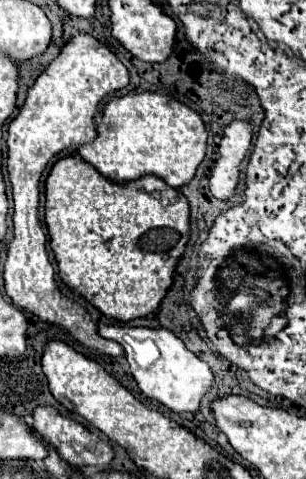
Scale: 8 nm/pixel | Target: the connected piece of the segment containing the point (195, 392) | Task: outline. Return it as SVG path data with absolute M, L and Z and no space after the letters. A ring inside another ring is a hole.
M97 323L97 329L99 329L99 335L105 337L105 339L113 339L117 341L123 349L125 349L125 357L129 361L129 367L131 367L131 375L135 377L139 389L159 401L161 405L169 407L171 411L175 413L195 413L199 411L199 403L201 403L201 397L211 389L213 385L213 373L209 369L209 365L205 361L201 361L193 351L189 351L185 347L185 343L175 335L171 333L169 329L163 329L163 327L155 327L155 329L149 329L149 327L129 327L129 325L105 325L105 323ZM125 335L131 335L135 339L153 339L155 345L159 347L159 359L149 365L149 367L139 367L137 361L133 359L133 351L131 347L125 343Z

